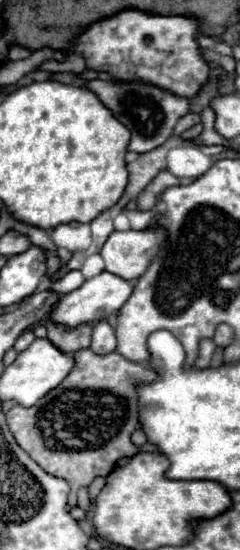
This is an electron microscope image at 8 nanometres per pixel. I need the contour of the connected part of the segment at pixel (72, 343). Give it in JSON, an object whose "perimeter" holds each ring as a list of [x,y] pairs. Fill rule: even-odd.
{"perimeter":[[[46,324],[48,330],[48,340],[52,340],[52,344],[56,344],[56,348],[60,348],[62,352],[76,352],[82,348],[90,346],[90,334],[92,334],[92,324],[82,324],[74,330],[66,330],[64,326],[56,326],[56,324]]]}

